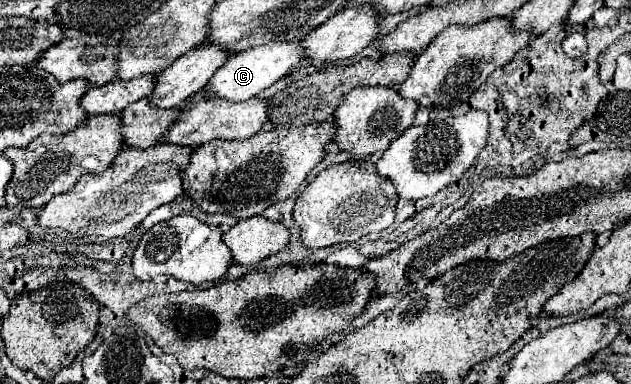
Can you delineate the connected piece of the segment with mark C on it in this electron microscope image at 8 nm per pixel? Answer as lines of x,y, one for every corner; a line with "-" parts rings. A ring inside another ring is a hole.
291,41
291,43
265,43
261,47
253,47
249,51
231,55
225,65
221,67
221,71
217,71
217,75
213,75
209,79
209,83
205,85
205,95
211,99
225,99
231,103
237,101
247,101
251,97
255,97
257,93
261,93
263,89
271,87
275,81
279,81
281,77
285,77
291,67
301,63
301,55
297,55
297,43
299,41

